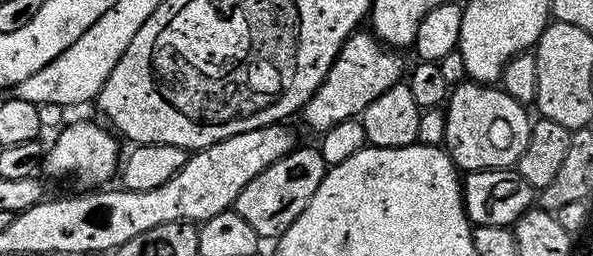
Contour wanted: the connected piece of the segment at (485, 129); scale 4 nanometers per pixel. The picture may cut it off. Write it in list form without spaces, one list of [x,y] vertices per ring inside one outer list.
[[[468,79],[450,90],[445,112],[445,148],[460,170],[509,169],[518,166],[529,143],[533,117],[502,87]]]

